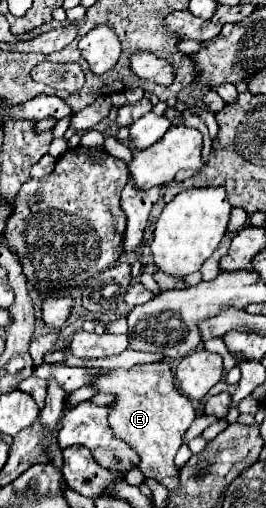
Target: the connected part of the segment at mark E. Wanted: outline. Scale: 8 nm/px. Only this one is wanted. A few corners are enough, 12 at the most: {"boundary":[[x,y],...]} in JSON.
{"boundary":[[165,360],[99,372],[109,426],[139,470],[179,488],[195,420]]}

